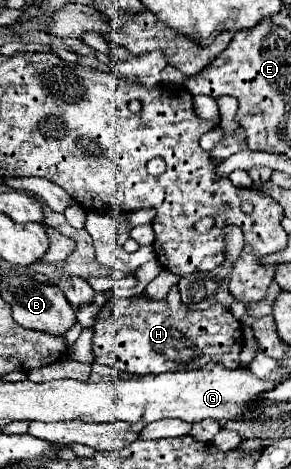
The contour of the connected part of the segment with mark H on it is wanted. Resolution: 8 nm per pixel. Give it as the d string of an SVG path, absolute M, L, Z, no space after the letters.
M172 287L168 299L150 301L144 295L120 299L112 311L112 299L100 309L94 325L94 357L96 363L110 365L130 375L166 373L166 371L194 371L214 361L226 369L240 367L242 325L222 305L212 305L208 311L190 311Z

